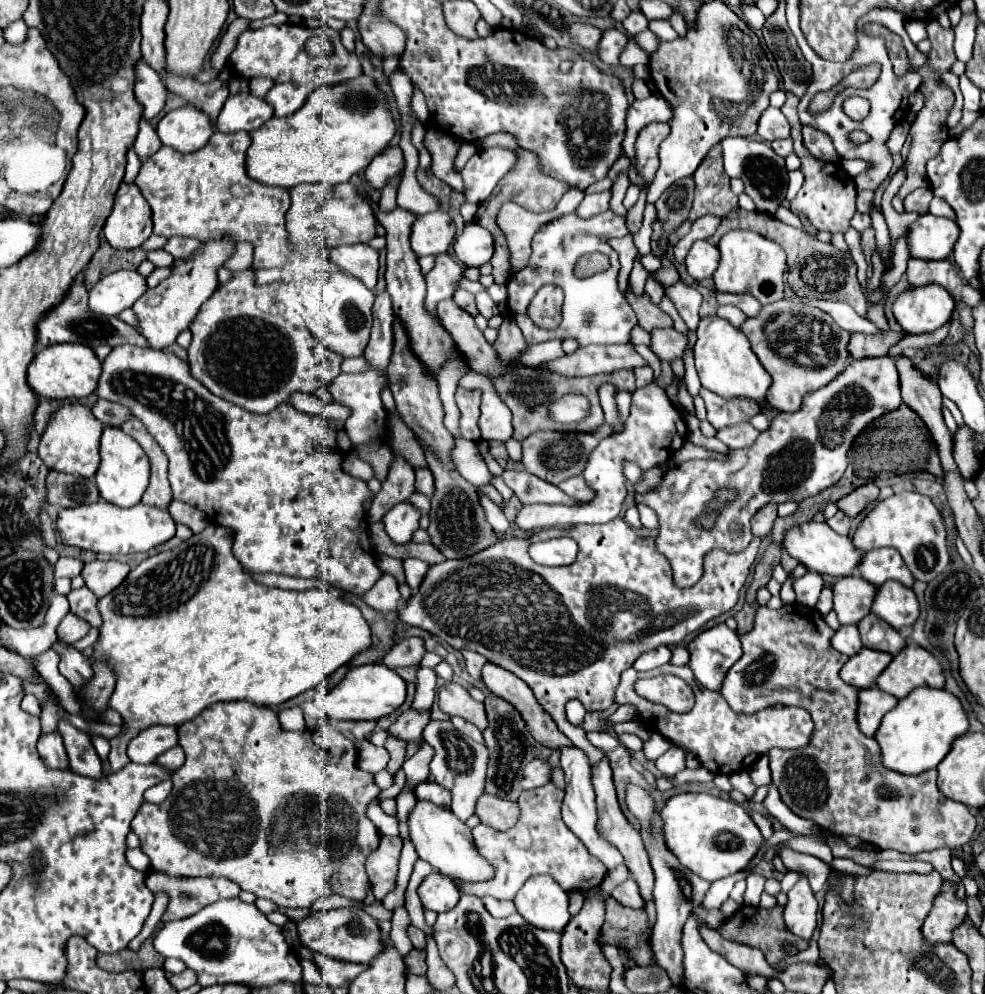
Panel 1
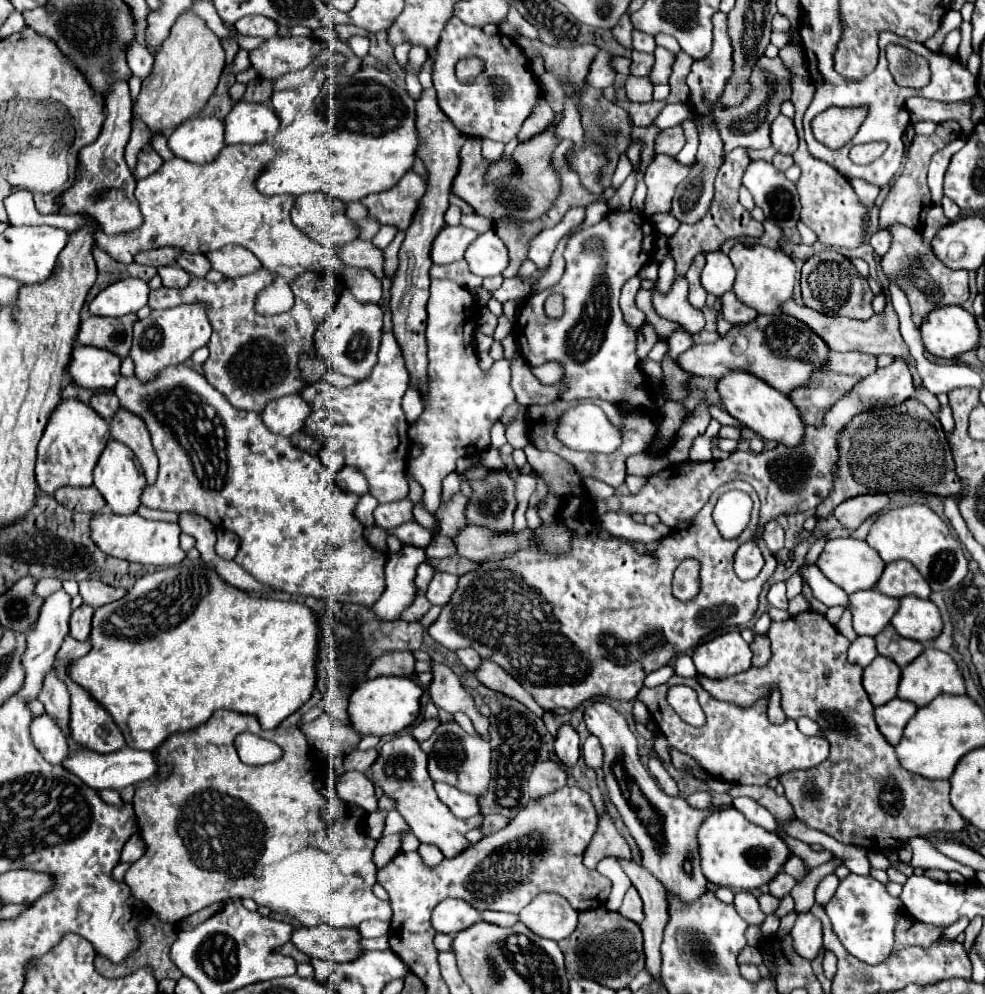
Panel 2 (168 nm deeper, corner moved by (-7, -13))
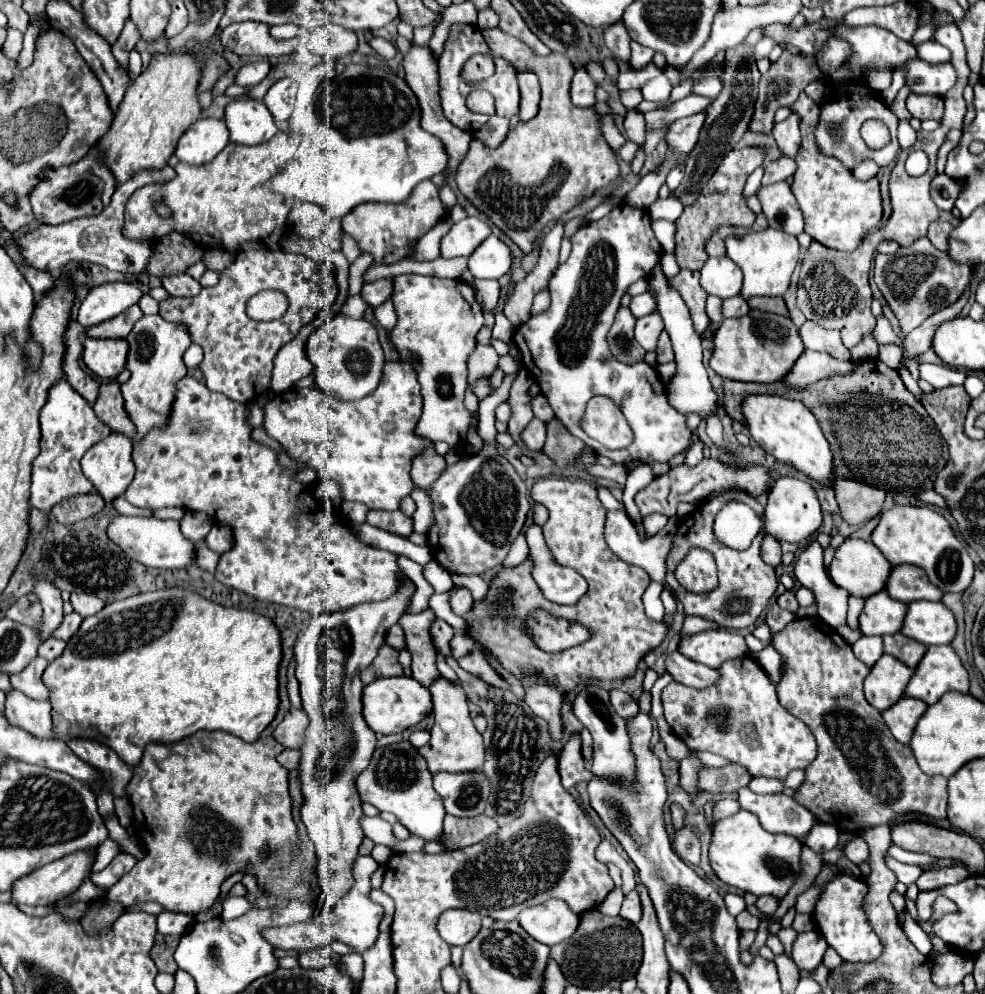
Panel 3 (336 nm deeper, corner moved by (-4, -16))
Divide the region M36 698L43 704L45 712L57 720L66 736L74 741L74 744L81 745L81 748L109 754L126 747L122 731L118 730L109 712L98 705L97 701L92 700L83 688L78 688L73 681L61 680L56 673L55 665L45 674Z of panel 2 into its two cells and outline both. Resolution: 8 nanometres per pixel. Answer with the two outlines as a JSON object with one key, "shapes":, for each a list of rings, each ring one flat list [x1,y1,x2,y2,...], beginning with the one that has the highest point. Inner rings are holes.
{"shapes":[[[56,666,45,674,42,687,38,690,38,701,43,704,45,712,61,727,61,730,70,738,68,721,70,716,70,693,66,680,61,680,56,673]],[[66,679,66,685,70,693,69,739,81,748,101,754,125,748,122,731,118,730,109,712,73,681]]]}

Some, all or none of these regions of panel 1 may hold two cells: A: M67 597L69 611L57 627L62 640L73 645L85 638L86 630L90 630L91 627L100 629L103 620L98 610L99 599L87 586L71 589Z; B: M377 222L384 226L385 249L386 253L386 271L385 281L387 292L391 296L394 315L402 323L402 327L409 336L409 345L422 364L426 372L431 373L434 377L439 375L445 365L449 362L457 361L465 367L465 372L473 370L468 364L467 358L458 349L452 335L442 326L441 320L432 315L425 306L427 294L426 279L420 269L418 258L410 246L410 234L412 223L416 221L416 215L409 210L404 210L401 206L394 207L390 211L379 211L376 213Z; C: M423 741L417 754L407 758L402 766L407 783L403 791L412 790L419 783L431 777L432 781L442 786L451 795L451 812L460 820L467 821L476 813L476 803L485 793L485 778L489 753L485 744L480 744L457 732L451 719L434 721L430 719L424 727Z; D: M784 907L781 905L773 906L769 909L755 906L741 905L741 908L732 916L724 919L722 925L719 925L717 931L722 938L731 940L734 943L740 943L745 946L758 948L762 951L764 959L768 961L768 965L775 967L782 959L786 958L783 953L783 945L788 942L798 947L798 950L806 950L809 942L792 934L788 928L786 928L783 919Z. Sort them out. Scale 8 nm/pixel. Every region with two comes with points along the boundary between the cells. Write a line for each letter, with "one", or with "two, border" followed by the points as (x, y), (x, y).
A: two, border (68, 611), (79, 615), (91, 626)
B: one
C: two, border (422, 742), (425, 741), (434, 751), (428, 765), (431, 776)
D: one

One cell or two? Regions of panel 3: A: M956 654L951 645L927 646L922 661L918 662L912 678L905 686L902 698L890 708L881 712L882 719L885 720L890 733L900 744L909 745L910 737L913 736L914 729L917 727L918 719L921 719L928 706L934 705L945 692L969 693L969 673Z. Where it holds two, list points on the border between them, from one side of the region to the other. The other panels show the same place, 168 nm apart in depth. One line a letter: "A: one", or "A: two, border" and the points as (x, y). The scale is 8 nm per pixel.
A: two, border (904, 695), (921, 699), (928, 705)

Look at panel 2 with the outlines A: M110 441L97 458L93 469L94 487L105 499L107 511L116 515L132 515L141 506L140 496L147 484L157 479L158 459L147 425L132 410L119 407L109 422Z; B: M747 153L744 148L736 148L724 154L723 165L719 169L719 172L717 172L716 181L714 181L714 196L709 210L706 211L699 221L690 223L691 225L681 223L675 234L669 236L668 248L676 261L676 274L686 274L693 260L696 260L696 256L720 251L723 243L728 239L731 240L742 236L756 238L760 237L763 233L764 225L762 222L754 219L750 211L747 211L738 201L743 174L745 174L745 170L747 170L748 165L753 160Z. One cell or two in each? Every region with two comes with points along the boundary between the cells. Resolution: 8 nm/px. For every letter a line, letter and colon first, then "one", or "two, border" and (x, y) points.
A: two, border (110, 438), (112, 437), (120, 441), (132, 452), (144, 474), (144, 479), (148, 483)
B: one

